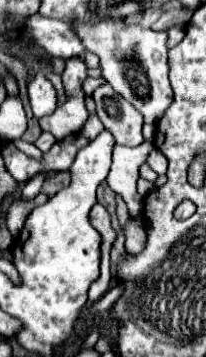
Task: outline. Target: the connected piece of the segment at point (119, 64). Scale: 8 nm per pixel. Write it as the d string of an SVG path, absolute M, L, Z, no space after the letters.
M122 19L102 21L96 25L74 25L74 29L86 51L92 51L100 57L102 75L114 87L114 91L142 113L144 123L158 123L162 113L170 107L170 101L174 101L168 81L166 33L158 33L140 25L126 25Z

